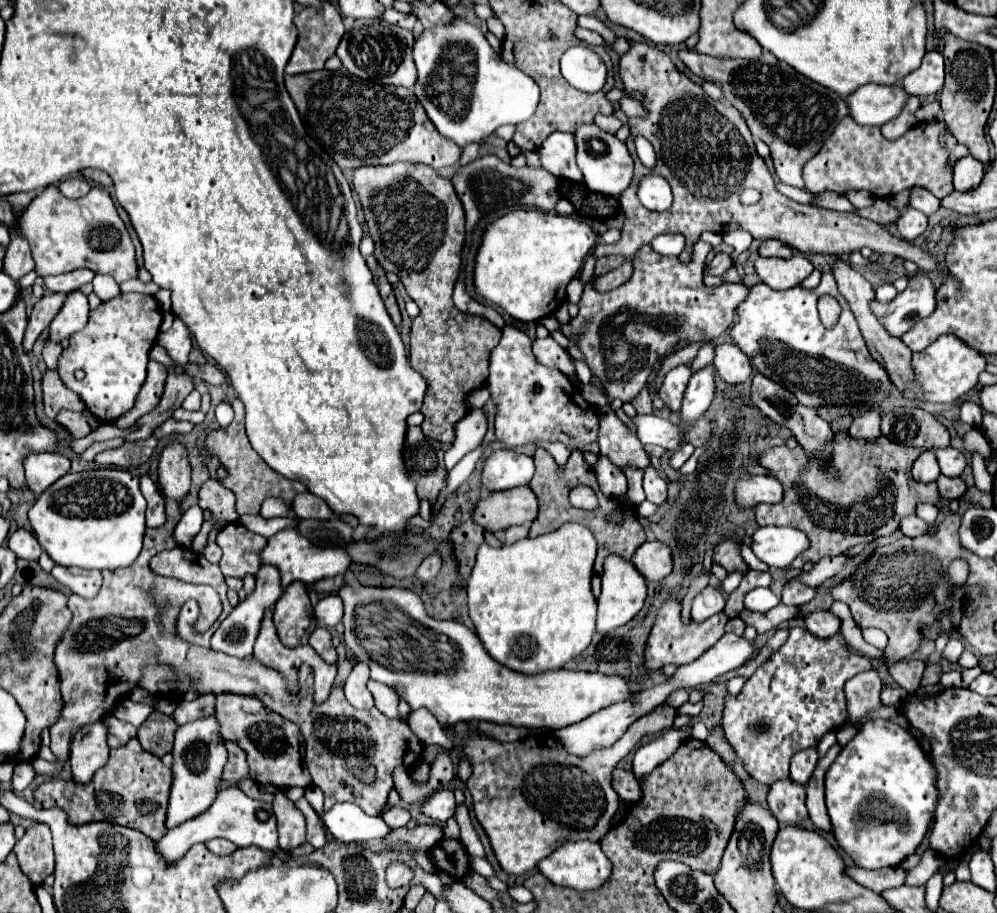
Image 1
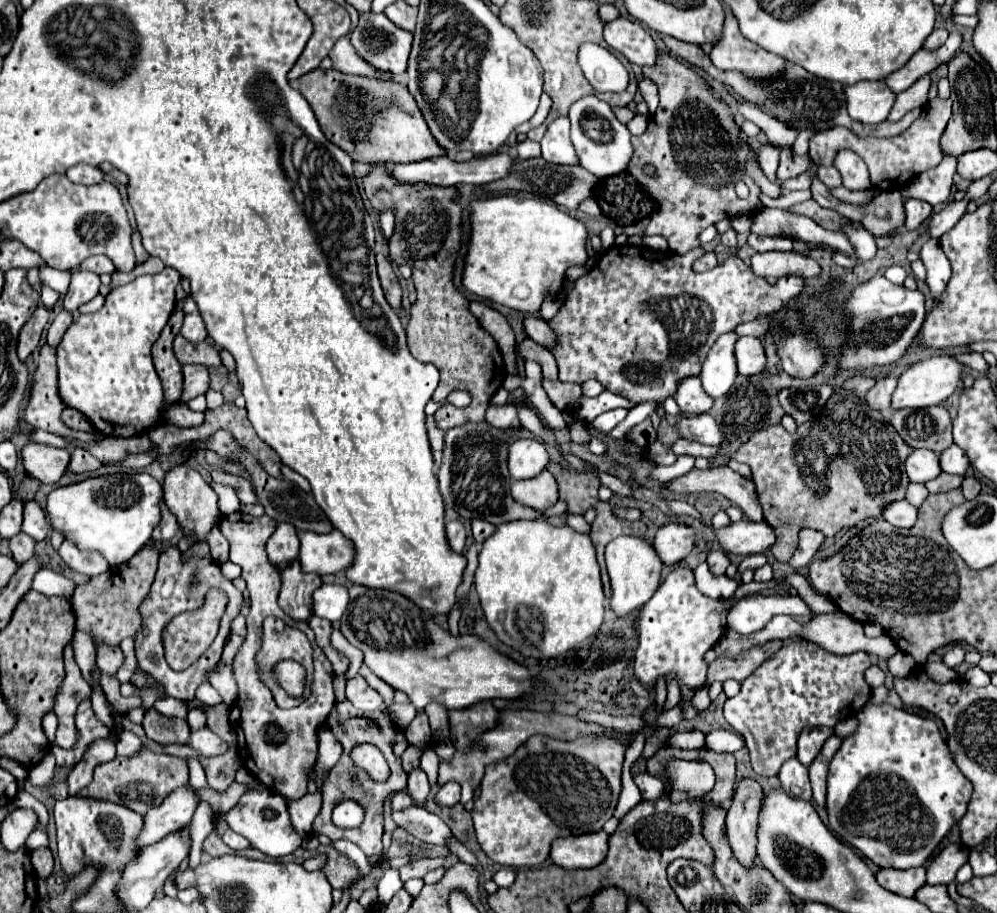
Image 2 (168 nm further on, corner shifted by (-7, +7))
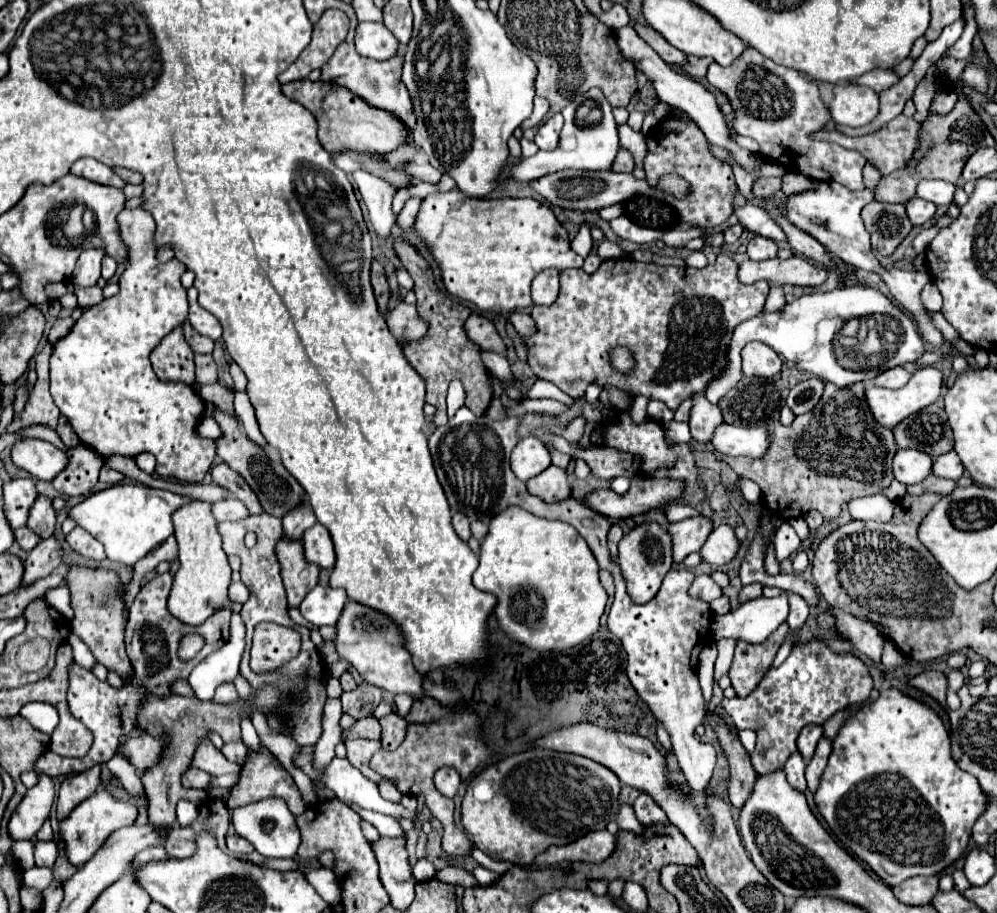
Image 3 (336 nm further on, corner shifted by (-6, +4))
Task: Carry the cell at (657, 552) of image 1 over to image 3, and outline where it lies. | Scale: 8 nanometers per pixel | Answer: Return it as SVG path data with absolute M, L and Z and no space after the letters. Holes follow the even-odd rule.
M705 516L697 518L687 518L675 524L669 524L667 532L673 538L673 560L679 564L683 558L691 552L699 552L701 546L705 544L707 536L711 534L713 526L711 520Z

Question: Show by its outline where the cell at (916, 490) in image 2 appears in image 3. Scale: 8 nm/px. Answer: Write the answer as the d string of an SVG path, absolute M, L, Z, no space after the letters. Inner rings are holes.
M895 480L895 482L891 482L889 490L885 490L883 494L885 494L885 496L889 496L893 502L897 502L897 500L901 500L901 498L907 494L907 486Z

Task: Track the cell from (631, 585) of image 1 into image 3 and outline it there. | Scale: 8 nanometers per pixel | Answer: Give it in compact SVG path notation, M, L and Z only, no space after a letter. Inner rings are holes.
M641 524L633 528L629 534L625 534L619 542L619 568L621 576L627 584L627 594L635 604L645 604L653 600L653 596L659 592L659 586L665 578L665 574L671 570L671 536L667 534L665 526L659 524Z

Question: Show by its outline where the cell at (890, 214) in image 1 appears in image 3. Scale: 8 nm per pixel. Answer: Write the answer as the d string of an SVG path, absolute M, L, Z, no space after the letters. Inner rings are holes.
M787 172L785 174L785 180L783 180L783 192L789 194L789 192L805 192L809 188L815 188L819 182L813 180L813 178L807 178L799 172Z

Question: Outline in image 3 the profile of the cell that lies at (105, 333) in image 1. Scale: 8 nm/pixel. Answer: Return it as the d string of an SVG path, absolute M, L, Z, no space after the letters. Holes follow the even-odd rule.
M141 208L123 210L117 216L117 222L129 248L127 268L119 278L121 290L115 296L105 298L101 304L85 310L71 332L53 346L51 396L61 414L67 416L81 442L97 450L101 456L137 456L141 452L151 452L157 458L157 474L175 476L187 482L201 482L215 460L215 442L195 434L195 426L203 416L205 404L191 386L161 382L149 362L149 354L161 342L161 338L187 318L187 294L179 282L185 266L177 260L169 260L169 264L157 262L157 248L153 244L155 220L149 212Z

